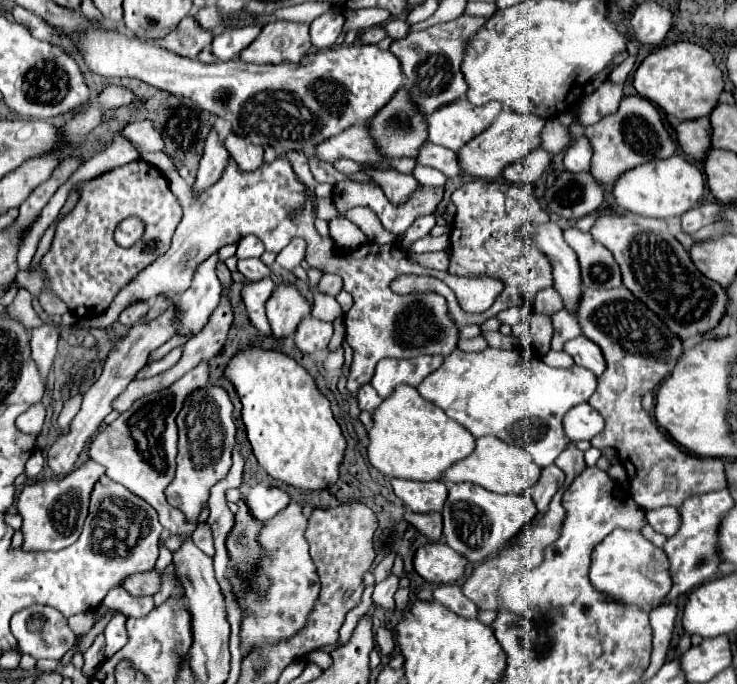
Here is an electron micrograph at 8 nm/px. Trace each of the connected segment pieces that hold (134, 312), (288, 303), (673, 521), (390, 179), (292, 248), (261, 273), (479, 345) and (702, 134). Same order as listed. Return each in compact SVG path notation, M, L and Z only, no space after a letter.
M134 303L134 305L130 305L130 307L126 307L126 309L122 311L122 315L120 315L118 321L120 321L124 327L130 329L130 327L142 323L142 319L144 319L146 313L148 313L148 309L150 309L148 303Z
M278 285L266 303L266 315L276 339L292 335L306 313L310 313L310 305L292 285Z
M662 507L656 511L646 511L646 521L652 525L656 533L662 533L664 537L674 535L682 523L676 507Z
M366 165L362 173L372 177L392 203L404 203L418 187L418 181L412 175L398 173L396 169L376 169L376 167Z
M292 239L290 245L284 247L284 249L278 253L276 263L282 265L284 269L288 269L288 271L294 271L294 269L300 265L300 261L304 259L304 251L306 251L304 239Z
M240 259L238 261L238 271L248 279L248 281L260 281L270 275L270 269L260 261L260 259Z
M478 335L474 339L460 339L458 347L464 349L464 351L482 351L482 349L488 347L488 343L486 343L486 339L482 335Z
M692 119L682 121L676 131L676 141L682 151L694 159L702 159L702 155L710 149L710 121L708 119Z

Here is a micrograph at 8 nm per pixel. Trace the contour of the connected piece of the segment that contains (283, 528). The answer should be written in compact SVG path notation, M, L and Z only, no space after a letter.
M290 503L274 519L266 521L266 525L260 533L260 543L270 553L270 559L262 565L262 571L270 577L272 585L268 589L268 595L262 601L256 601L256 595L252 591L248 591L244 581L238 577L236 569L232 569L232 567L226 569L226 577L232 579L234 585L240 587L238 595L244 601L242 605L250 611L246 615L246 619L242 621L242 631L240 631L244 651L248 651L256 645L290 639L294 633L298 633L304 627L306 617L312 611L312 605L318 597L320 583L318 583L316 567L308 553L308 543L304 539L306 525L308 525L308 521L302 515L302 507L298 503Z

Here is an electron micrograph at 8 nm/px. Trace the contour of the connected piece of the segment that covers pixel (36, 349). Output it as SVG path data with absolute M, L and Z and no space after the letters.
M42 325L32 331L32 337L30 337L32 359L36 361L38 371L44 379L48 379L48 373L56 359L56 345L58 345L58 329L56 327Z

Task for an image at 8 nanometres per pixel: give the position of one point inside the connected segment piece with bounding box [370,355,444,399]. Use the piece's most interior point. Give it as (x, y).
(389, 372)

